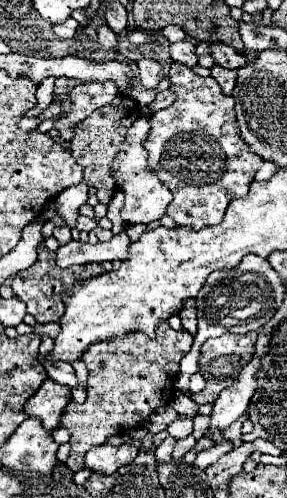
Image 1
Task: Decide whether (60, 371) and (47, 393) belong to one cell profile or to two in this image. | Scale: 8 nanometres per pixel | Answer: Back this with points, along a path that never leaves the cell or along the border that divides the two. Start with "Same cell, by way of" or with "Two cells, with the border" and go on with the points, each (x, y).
Two cells, with the border (47, 378), (55, 380), (56, 382), (58, 382), (58, 384), (68, 385), (71, 389)

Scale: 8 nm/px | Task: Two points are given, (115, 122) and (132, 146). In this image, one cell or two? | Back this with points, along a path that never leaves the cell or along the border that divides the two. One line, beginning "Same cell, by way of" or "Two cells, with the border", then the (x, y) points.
Two cells, with the border (118, 187), (118, 182), (115, 181), (110, 166), (118, 150), (120, 150), (120, 144), (124, 141), (128, 128), (141, 116)

